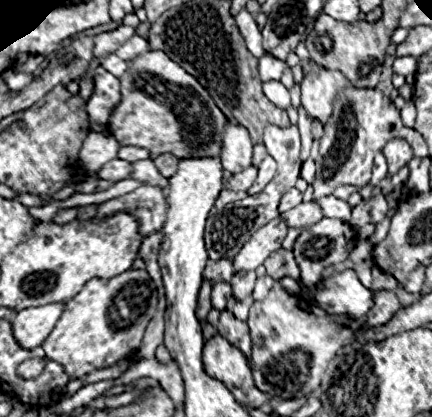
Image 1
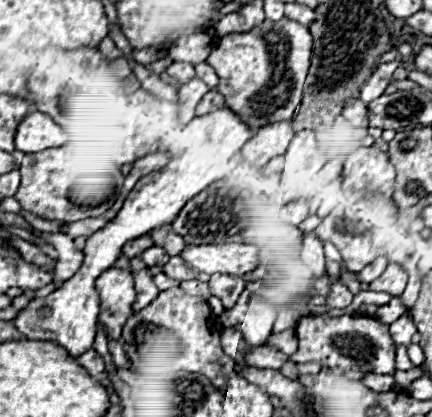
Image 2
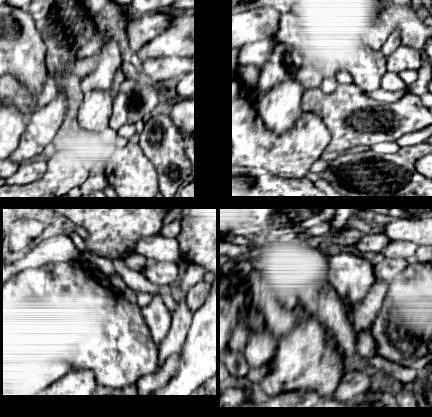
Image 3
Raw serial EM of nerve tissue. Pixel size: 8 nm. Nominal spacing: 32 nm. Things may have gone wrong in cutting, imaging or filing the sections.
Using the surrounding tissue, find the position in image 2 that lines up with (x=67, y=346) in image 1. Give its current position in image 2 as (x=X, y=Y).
(x=36, y=173)

